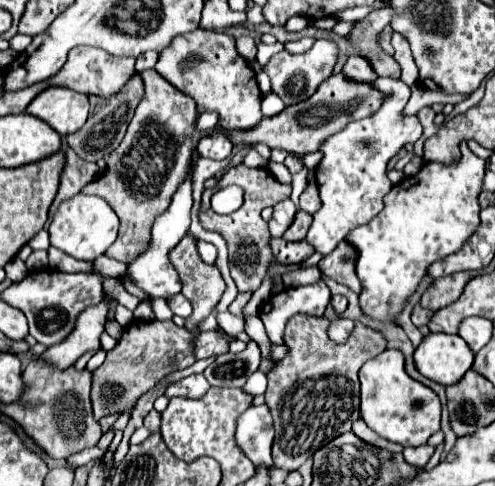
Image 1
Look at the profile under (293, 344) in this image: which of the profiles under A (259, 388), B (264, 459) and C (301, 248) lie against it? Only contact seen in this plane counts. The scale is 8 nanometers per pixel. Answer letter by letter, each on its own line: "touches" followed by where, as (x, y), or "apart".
A: touches (267, 383)
B: touches (274, 433)
C: apart

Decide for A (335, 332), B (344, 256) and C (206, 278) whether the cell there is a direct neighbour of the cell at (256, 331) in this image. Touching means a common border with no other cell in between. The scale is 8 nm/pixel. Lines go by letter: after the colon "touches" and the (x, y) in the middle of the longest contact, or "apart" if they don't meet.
A: apart
B: apart
C: apart

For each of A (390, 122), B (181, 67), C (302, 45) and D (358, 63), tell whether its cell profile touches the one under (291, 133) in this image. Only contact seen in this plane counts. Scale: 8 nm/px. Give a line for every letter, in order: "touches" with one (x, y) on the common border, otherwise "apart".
A: touches (359, 118)
B: touches (249, 128)
C: apart
D: touches (353, 80)

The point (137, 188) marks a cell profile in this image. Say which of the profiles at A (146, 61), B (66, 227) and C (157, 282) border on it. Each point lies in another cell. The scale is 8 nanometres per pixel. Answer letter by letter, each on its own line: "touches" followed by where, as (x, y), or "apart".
A: touches (146, 69)
B: touches (112, 210)
C: touches (164, 211)

